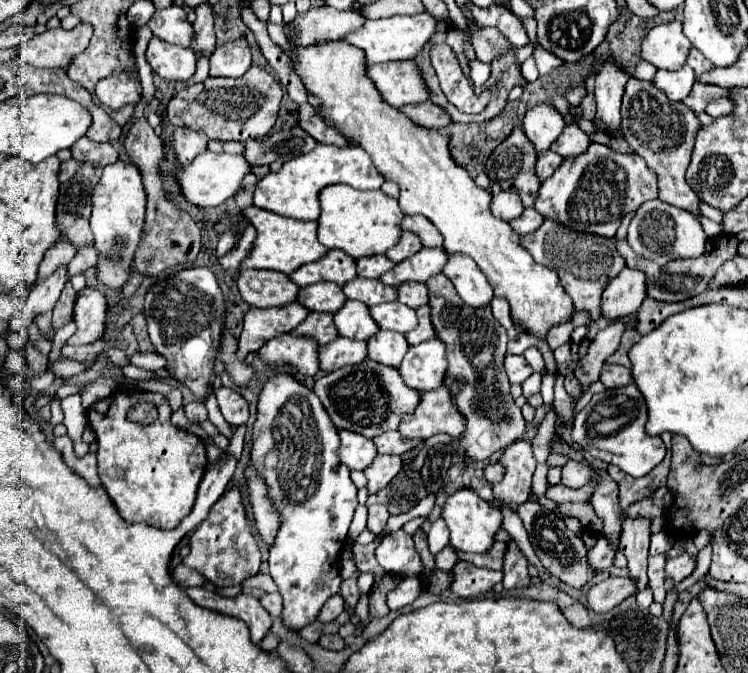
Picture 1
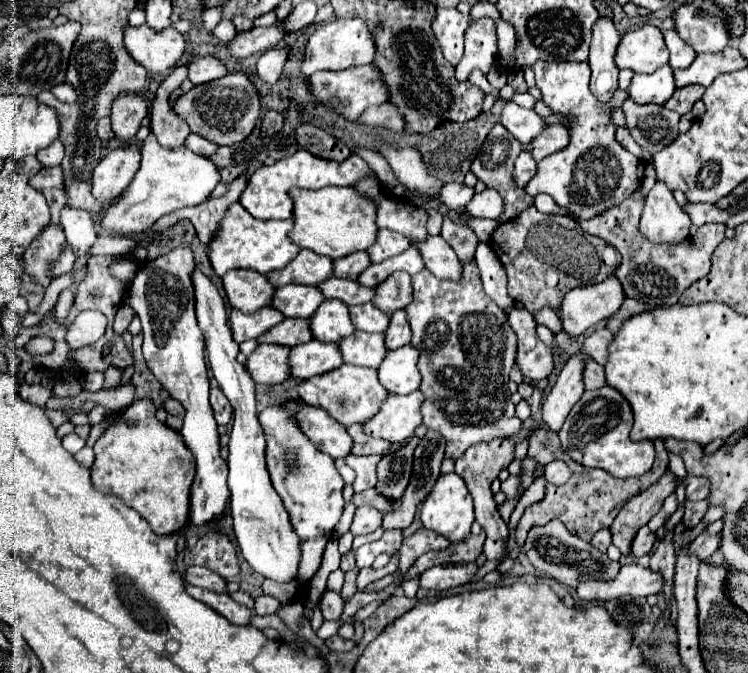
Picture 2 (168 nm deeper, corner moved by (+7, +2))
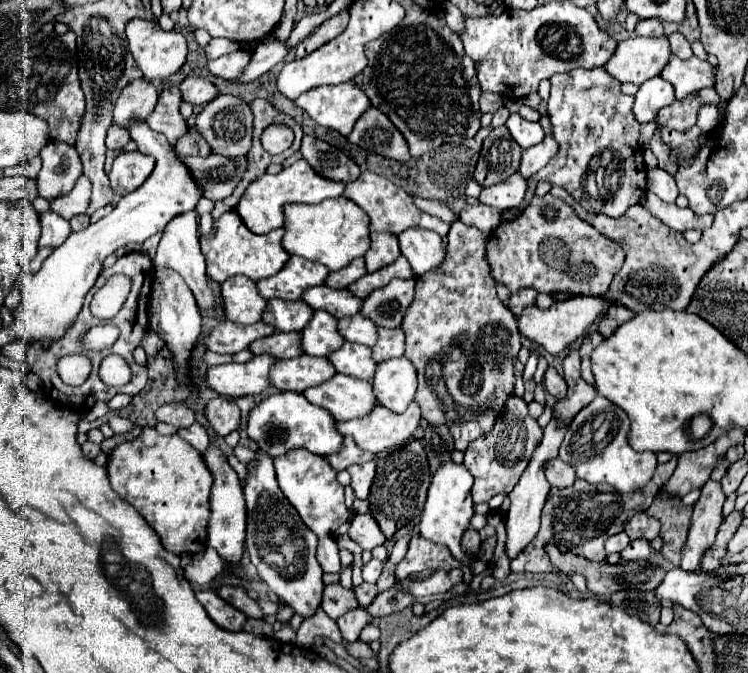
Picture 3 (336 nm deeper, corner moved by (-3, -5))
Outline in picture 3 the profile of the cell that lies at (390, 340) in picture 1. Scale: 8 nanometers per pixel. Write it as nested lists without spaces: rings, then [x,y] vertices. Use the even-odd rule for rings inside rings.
[[[344,343],[340,349],[328,355],[328,361],[334,365],[336,373],[350,375],[356,379],[368,381],[376,371],[376,363],[374,359],[370,359],[370,347],[358,343]]]

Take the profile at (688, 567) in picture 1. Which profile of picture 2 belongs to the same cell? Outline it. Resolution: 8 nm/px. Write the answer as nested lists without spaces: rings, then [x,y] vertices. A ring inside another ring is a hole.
[[[700,534],[694,542],[690,542],[690,552],[700,560],[704,562],[706,558],[710,558],[716,548],[718,548],[718,542],[720,542],[720,536],[708,536],[708,534]]]

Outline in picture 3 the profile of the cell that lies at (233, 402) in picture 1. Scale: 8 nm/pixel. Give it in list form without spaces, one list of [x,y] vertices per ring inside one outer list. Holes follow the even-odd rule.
[[[224,397],[210,399],[204,405],[204,417],[208,419],[208,427],[220,437],[226,437],[230,431],[238,429],[238,425],[240,425],[238,405]]]

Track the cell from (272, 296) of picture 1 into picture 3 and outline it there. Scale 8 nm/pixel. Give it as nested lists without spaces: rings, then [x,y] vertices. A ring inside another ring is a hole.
[[[234,275],[220,285],[220,297],[226,313],[226,321],[252,325],[260,321],[266,301],[258,295],[256,283],[244,275]]]

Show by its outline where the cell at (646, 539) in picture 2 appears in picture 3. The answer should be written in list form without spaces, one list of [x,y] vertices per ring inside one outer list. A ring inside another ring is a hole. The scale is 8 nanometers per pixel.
[[[632,541],[622,553],[620,553],[620,559],[622,561],[638,561],[638,559],[648,559],[652,555],[652,549],[648,545],[648,541]]]

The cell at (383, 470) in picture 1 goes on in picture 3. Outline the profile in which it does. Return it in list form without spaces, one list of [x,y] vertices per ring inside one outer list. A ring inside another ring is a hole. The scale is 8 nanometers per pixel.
[[[366,461],[362,465],[350,465],[348,473],[352,475],[350,487],[354,489],[358,499],[366,499],[370,493],[370,483],[374,479],[374,461]]]

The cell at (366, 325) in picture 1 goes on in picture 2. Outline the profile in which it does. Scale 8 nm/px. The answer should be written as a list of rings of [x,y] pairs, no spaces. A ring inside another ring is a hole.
[[[324,300],[324,304],[320,304],[310,320],[314,338],[322,342],[338,342],[356,332],[348,306],[340,300]]]

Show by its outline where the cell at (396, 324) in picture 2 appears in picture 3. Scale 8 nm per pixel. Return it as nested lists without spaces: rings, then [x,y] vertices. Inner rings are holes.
[[[378,329],[378,341],[372,347],[372,359],[376,363],[392,359],[392,357],[402,357],[404,355],[404,339],[402,339],[402,329],[386,331]]]

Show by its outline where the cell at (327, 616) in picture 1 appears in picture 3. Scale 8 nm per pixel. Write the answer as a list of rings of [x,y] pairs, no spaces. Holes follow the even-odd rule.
[[[358,607],[358,609],[352,609],[352,611],[348,611],[346,615],[342,615],[336,623],[338,623],[340,631],[342,631],[344,641],[352,643],[352,641],[358,639],[360,631],[362,631],[368,623],[372,623],[372,621],[374,621],[374,617],[372,617],[366,609]]]

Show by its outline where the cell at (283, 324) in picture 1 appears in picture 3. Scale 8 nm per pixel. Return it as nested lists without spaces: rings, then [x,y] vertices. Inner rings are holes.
[[[260,321],[248,327],[238,323],[218,323],[210,333],[202,337],[202,345],[214,353],[238,353],[246,349],[254,339],[262,339],[272,333],[274,327]]]

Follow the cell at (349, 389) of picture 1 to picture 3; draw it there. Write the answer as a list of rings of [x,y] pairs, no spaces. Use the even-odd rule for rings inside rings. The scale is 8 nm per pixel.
[[[334,375],[320,385],[308,387],[304,391],[304,397],[310,403],[330,411],[336,421],[348,421],[368,415],[378,403],[374,399],[370,381],[350,379],[348,375]]]

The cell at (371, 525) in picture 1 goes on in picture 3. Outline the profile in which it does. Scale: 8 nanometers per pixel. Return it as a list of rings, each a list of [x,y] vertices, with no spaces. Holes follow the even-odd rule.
[[[354,515],[350,521],[348,535],[352,541],[356,541],[362,549],[372,551],[378,545],[384,545],[386,539],[382,539],[382,531],[378,531],[378,525],[370,515]]]

